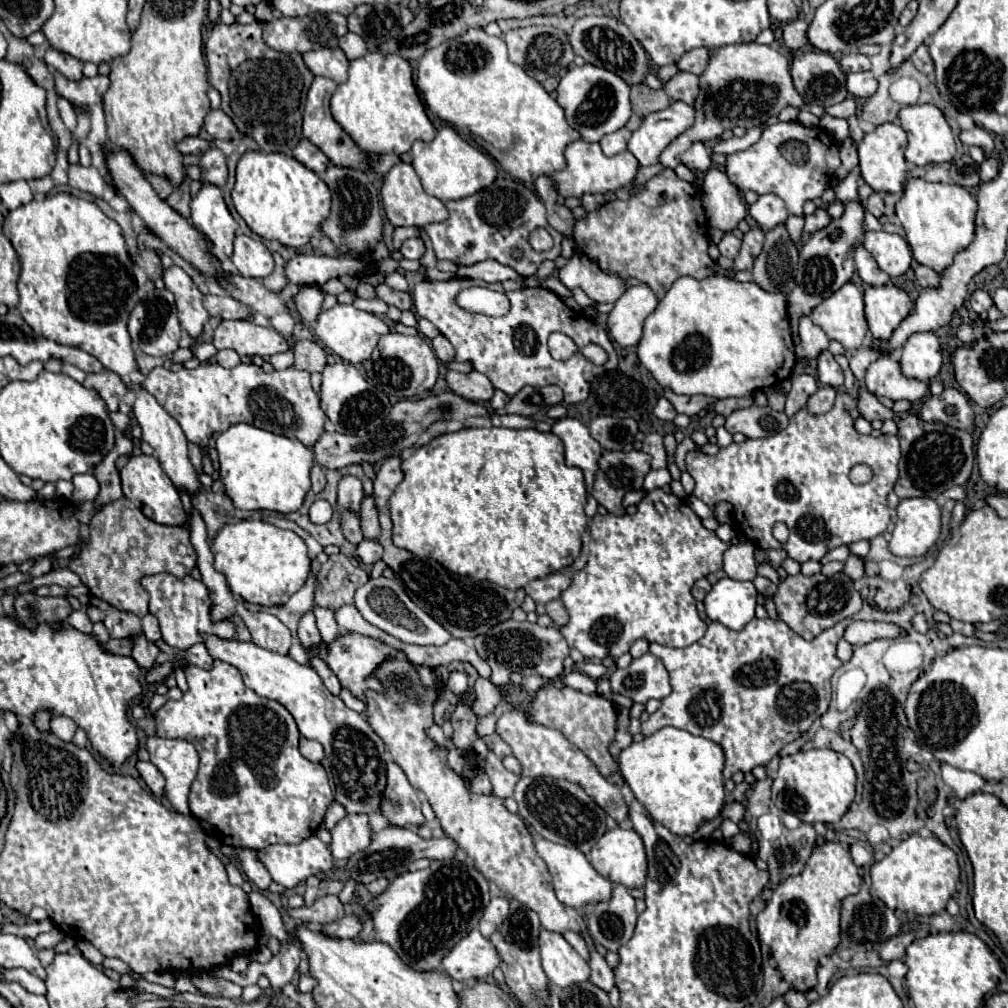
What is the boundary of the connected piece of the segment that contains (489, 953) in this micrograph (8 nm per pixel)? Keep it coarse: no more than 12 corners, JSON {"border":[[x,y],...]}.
{"border":[[478,929],[442,959],[460,983],[492,975],[500,959]]}

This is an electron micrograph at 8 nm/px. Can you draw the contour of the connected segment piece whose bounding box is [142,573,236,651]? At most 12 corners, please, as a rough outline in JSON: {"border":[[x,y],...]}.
{"border":[[174,575],[142,579],[162,639],[188,649],[202,635],[232,639],[210,619],[210,589]]}

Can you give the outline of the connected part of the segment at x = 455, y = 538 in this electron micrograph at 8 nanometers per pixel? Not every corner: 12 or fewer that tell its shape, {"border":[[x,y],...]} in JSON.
{"border":[[536,429],[402,461],[394,543],[520,589],[572,565],[586,487]]}

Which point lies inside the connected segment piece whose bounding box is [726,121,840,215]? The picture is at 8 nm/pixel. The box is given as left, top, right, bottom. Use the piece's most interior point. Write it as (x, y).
(762, 169)

